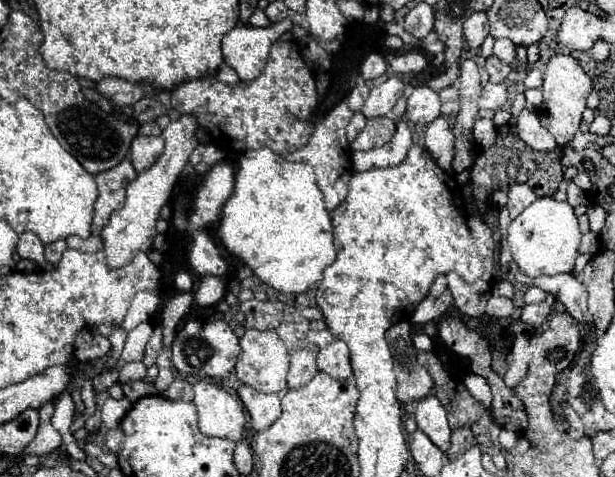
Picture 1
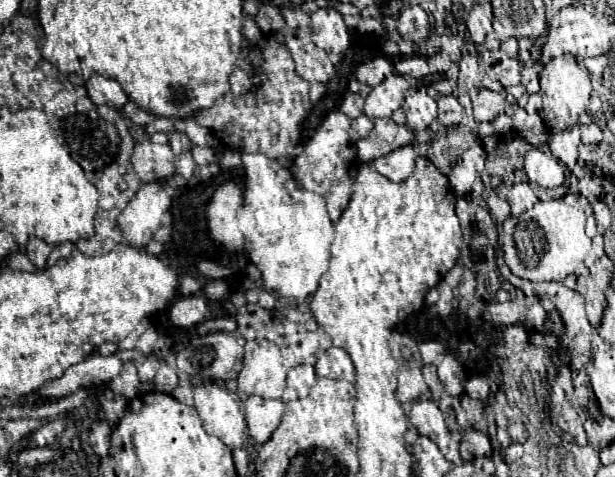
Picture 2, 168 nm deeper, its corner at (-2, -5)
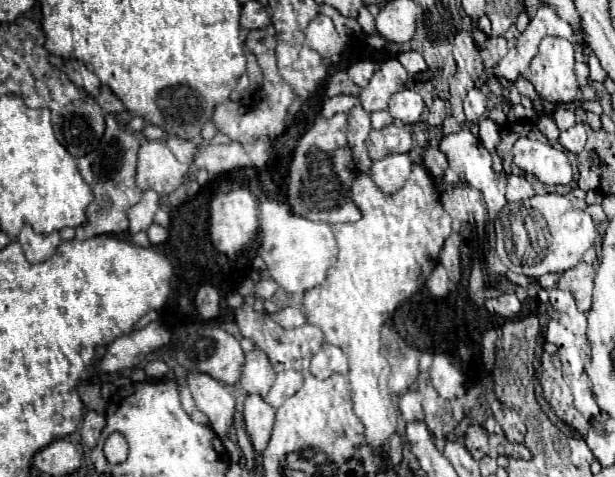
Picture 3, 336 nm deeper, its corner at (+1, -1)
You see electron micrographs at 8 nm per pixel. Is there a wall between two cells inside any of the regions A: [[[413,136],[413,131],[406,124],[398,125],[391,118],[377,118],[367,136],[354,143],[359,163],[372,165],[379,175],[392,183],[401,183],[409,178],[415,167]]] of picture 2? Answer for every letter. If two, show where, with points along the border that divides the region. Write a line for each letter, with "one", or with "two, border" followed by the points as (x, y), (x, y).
A: two, border (411, 144), (399, 146), (369, 163)

